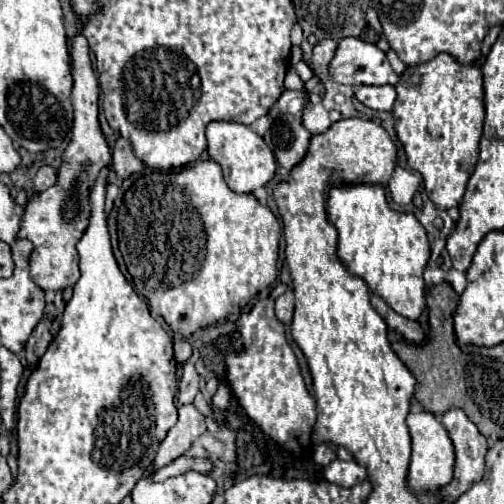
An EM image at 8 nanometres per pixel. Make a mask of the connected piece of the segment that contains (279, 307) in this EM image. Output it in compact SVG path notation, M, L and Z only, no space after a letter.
M287 289L281 297L277 297L275 301L275 315L281 323L289 325L293 319L293 307L295 307L295 299L293 299L293 291Z

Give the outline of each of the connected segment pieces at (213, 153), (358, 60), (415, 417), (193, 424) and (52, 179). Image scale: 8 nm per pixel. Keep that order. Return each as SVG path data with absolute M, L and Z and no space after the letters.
M217 121L207 125L205 135L207 135L209 157L221 165L223 177L235 193L253 193L257 187L263 187L273 179L275 155L271 147L263 141L263 137L259 137L247 125Z
M359 37L339 41L329 63L329 75L333 81L345 85L397 85L399 79L385 53Z
M429 411L421 413L409 413L407 415L407 427L411 433L411 461L409 461L409 473L407 473L407 487L413 493L421 491L437 491L445 487L445 483L453 477L453 463L455 463L455 451L449 441L449 435L445 427L437 421L437 417Z
M183 405L179 407L179 421L169 429L167 437L161 441L155 459L153 459L153 469L161 469L175 461L177 457L185 455L191 443L203 435L205 429L205 417L195 409L195 405Z
M41 165L33 183L35 183L35 191L45 191L47 187L57 183L57 171L49 165Z

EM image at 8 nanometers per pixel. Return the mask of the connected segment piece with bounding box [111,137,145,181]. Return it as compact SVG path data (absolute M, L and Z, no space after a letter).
M117 139L115 147L113 147L113 163L111 163L111 169L115 171L117 179L123 181L127 177L131 177L133 173L139 173L143 171L143 161L139 161L133 153L133 147L127 139Z

